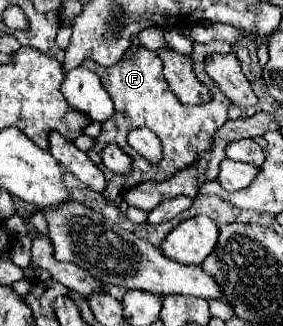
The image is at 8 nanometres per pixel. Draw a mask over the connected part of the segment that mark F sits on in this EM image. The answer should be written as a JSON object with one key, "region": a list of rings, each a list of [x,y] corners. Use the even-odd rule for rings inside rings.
{"region":[[[213,40],[209,44],[193,42],[193,70],[195,70],[197,78],[213,94],[213,102],[207,102],[205,106],[185,106],[185,104],[181,104],[177,100],[177,96],[169,90],[167,80],[163,78],[163,62],[161,62],[159,54],[151,52],[143,46],[139,46],[135,52],[125,52],[125,56],[109,68],[99,66],[99,64],[89,62],[89,60],[85,62],[85,66],[99,76],[101,84],[105,86],[111,100],[115,102],[115,116],[103,124],[101,136],[95,138],[95,148],[91,148],[87,152],[87,156],[95,162],[95,165],[102,170],[105,178],[107,178],[107,188],[103,192],[105,200],[115,200],[121,190],[133,188],[141,182],[165,180],[165,178],[173,176],[177,170],[183,170],[185,166],[191,166],[197,160],[197,154],[201,154],[201,150],[209,150],[209,142],[211,142],[215,130],[221,128],[221,124],[227,122],[227,108],[231,106],[231,102],[223,96],[219,86],[203,69],[205,58],[213,52],[231,52],[231,44],[229,42],[219,42],[219,40]],[[139,126],[149,128],[163,142],[163,170],[155,170],[141,154],[137,154],[127,144],[127,132],[131,128],[139,128]],[[105,144],[117,144],[125,154],[131,156],[131,160],[133,160],[131,168],[133,170],[129,174],[125,174],[125,176],[115,174],[115,172],[111,172],[104,165],[101,165],[99,153],[105,148]]]}

